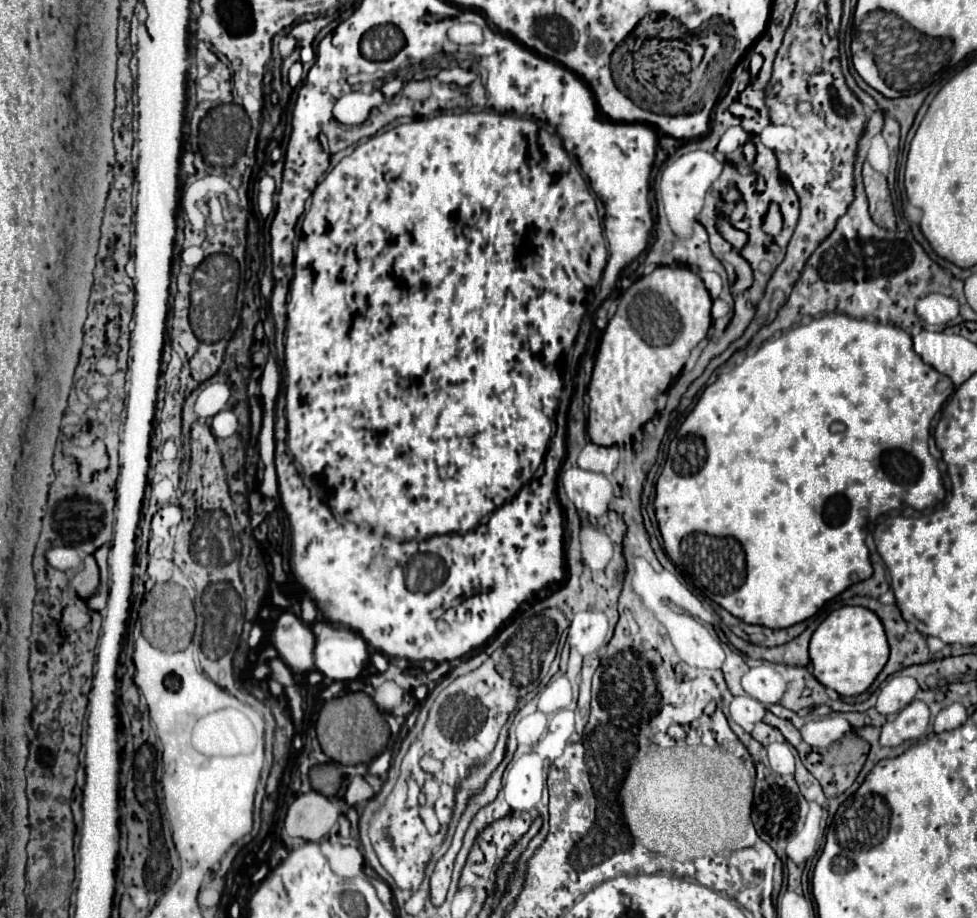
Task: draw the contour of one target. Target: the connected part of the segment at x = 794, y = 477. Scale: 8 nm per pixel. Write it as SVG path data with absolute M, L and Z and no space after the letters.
M843 313L815 317L809 323L801 323L789 331L777 331L773 337L761 344L763 345L755 351L755 355L749 355L745 359L745 350L738 351L727 364L720 366L717 381L703 389L697 405L681 423L655 485L655 517L663 537L665 553L671 557L671 561L681 571L683 579L691 589L705 593L705 597L709 597L711 601L715 601L745 623L763 625L771 629L785 629L815 615L825 601L843 593L853 583L871 577L873 567L869 563L869 551L865 545L865 527L869 519L877 519L881 513L899 509L903 503L915 509L925 509L943 499L945 489L941 483L941 473L938 462L929 455L927 439L933 415L953 393L953 383L945 375L939 377L939 373L935 373L929 365L921 361L921 357L915 355L913 341L907 331L891 323L871 323L865 319L847 317Z

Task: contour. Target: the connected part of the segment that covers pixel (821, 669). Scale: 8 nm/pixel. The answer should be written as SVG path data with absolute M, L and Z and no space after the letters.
M845 605L831 611L813 631L809 641L809 659L813 675L825 687L835 689L843 697L861 695L875 681L889 659L889 643L879 617L859 605Z

